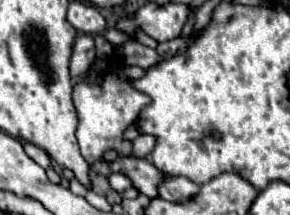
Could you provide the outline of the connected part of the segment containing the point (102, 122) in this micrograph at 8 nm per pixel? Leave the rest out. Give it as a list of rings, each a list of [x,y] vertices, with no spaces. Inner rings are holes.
[[[108,66],[94,82],[88,82],[88,74],[80,78],[80,82],[74,86],[74,108],[78,114],[78,128],[76,128],[76,138],[80,144],[82,156],[94,164],[102,158],[102,154],[108,148],[114,148],[120,156],[126,156],[132,148],[132,142],[124,142],[122,134],[128,126],[134,124],[138,118],[140,108],[150,104],[150,98],[130,86],[128,80],[116,78],[116,68],[118,66]]]

